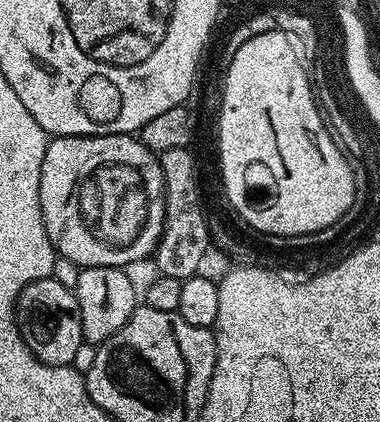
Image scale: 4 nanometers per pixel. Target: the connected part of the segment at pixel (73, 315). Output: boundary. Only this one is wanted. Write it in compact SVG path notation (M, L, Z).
M54 279L35 280L25 284L20 292L20 297L16 300L16 324L20 327L20 336L26 346L37 356L43 364L50 366L69 366L72 360L80 352L80 347L85 347L84 331L82 330L82 314L78 310L75 291L62 282Z

